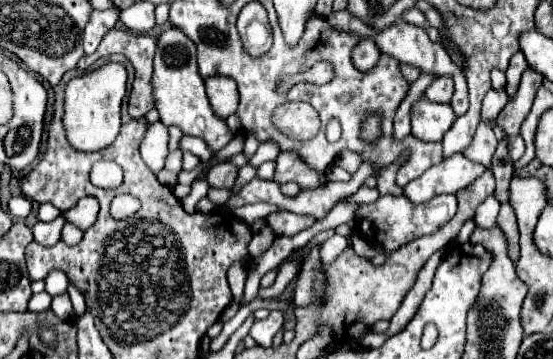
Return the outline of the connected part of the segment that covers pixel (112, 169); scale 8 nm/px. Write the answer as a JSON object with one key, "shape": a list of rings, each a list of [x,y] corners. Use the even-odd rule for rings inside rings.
{"shape":[[[97,162],[91,170],[91,182],[99,188],[117,188],[123,182],[123,170],[115,162]]]}

